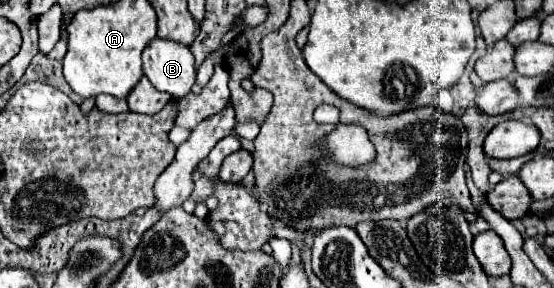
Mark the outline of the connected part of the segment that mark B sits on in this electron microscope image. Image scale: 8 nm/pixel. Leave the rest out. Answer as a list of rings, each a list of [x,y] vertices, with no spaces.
[[[154,39],[150,47],[146,47],[142,55],[142,69],[144,75],[150,79],[150,83],[172,97],[184,97],[190,93],[194,81],[196,81],[196,69],[194,69],[194,57],[190,55],[188,47],[180,47],[178,43],[166,43],[166,39]]]

